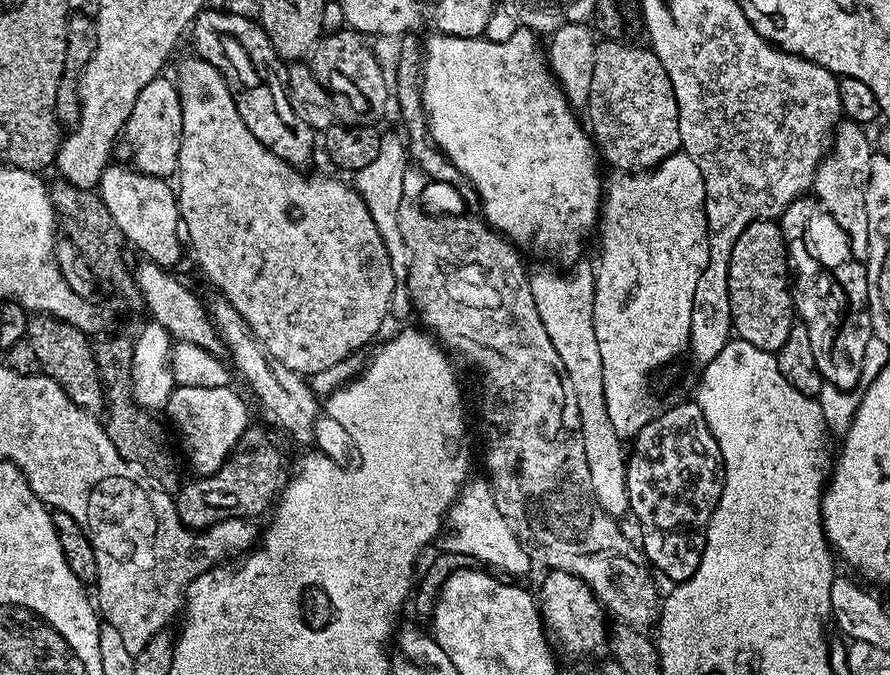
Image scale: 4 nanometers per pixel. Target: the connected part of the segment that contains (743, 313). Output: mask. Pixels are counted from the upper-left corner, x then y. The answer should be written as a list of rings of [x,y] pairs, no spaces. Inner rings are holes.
[[[755,220],[746,226],[746,230],[742,230],[738,242],[734,242],[732,265],[728,267],[728,279],[734,293],[732,298],[732,326],[735,335],[744,337],[745,340],[752,342],[754,348],[761,353],[762,351],[769,352],[769,354],[779,352],[780,347],[784,345],[788,337],[787,331],[783,327],[780,329],[779,324],[788,326],[793,323],[793,320],[791,314],[788,313],[790,292],[780,292],[780,296],[772,296],[772,284],[778,282],[780,288],[790,288],[783,234],[776,220]]]

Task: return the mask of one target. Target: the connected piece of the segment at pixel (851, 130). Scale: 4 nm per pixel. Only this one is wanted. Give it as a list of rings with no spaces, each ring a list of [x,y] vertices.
[[[843,119],[835,129],[832,151],[837,159],[832,159],[829,169],[823,166],[816,171],[813,191],[821,207],[842,227],[849,236],[852,251],[862,254],[868,248],[869,220],[866,218],[866,186],[870,178],[870,162],[873,153],[868,143],[863,142],[863,127],[851,119]]]

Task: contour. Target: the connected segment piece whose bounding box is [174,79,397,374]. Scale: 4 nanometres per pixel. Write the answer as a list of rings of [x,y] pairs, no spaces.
[[[174,80],[177,93],[180,95],[182,128],[178,165],[178,201],[180,219],[186,240],[192,243],[192,252],[200,263],[200,268],[217,284],[219,295],[222,295],[237,308],[238,313],[246,320],[258,339],[266,344],[274,357],[284,363],[290,370],[299,374],[316,372],[322,374],[327,368],[347,361],[359,348],[364,348],[379,332],[384,324],[384,315],[389,315],[393,290],[396,286],[394,272],[391,270],[390,258],[378,230],[363,198],[352,187],[332,176],[303,176],[301,169],[290,164],[247,129],[245,122],[238,114],[236,97],[228,81],[225,80]]]

